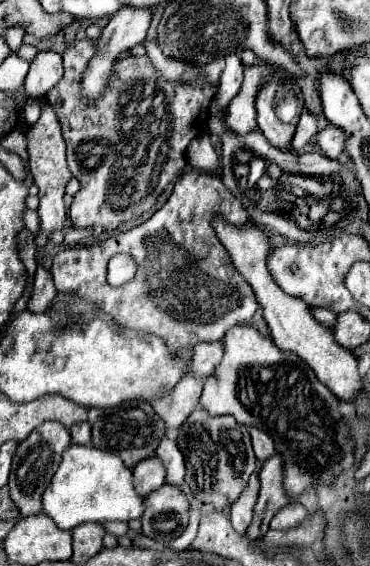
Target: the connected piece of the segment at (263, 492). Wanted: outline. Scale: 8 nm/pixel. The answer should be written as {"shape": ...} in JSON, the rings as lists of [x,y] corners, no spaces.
{"shape":[[[280,455],[264,461],[260,469],[260,493],[254,505],[254,519],[246,531],[248,539],[260,539],[270,529],[270,521],[278,509],[294,501],[280,487]]]}

